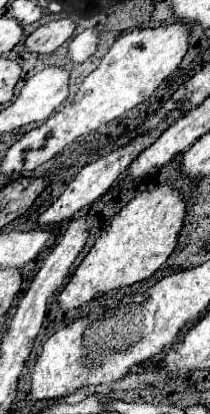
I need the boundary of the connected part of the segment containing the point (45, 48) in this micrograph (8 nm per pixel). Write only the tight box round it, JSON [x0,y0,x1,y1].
[25,18,75,54]

